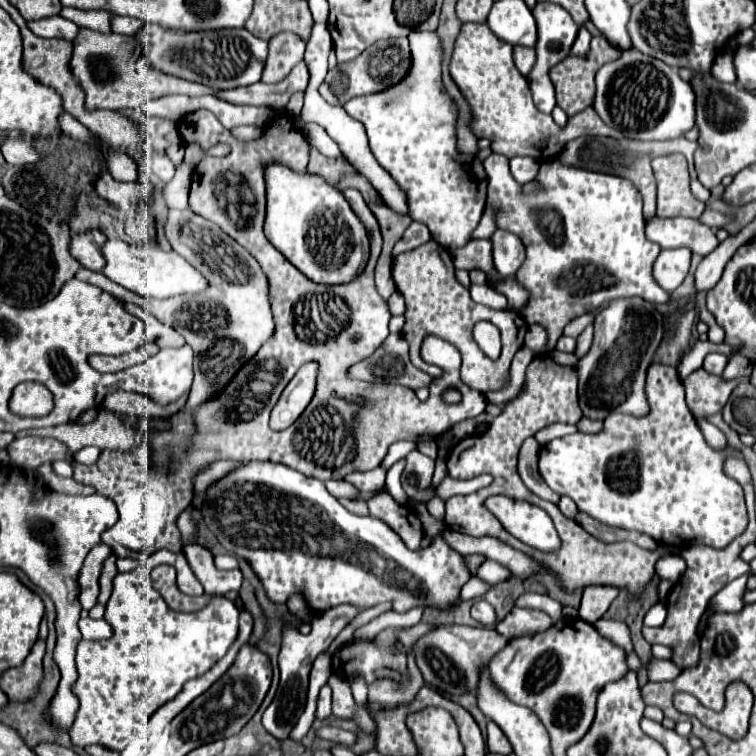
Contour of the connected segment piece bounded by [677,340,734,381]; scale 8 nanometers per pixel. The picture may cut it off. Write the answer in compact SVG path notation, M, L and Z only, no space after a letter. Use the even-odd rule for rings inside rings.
M709 340L696 341L692 346L692 349L684 355L684 359L680 361L680 365L677 367L680 379L684 381L684 379L686 379L692 372L696 371L696 369L700 369L706 355L714 352L724 353L724 355L732 355L734 349L730 349L730 347L724 345L724 343L714 344Z

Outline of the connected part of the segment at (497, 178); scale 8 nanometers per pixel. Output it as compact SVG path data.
M492 153L484 161L484 169L488 175L488 205L498 209L498 227L518 235L526 247L526 261L516 271L518 281L530 291L530 301L522 309L522 317L528 323L540 323L546 327L548 353L554 351L564 325L590 309L622 297L642 297L650 303L666 303L670 299L670 293L652 277L652 265L660 247L644 235L646 221L642 217L642 195L634 183L618 175L566 167L556 157L540 165L536 179L542 183L544 191L524 197L520 191L522 187L508 171L508 157Z

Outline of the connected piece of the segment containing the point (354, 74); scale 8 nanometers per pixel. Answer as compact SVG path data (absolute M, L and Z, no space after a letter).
M398 37L398 39L386 39L386 41L378 41L374 47L366 49L356 61L352 63L344 63L338 69L330 71L326 77L326 83L330 87L330 91L334 93L334 97L340 103L346 103L354 97L362 97L362 95L370 95L370 93L378 93L384 91L386 87L392 87L394 83L400 83L406 75L406 71L410 71L410 45L406 37Z

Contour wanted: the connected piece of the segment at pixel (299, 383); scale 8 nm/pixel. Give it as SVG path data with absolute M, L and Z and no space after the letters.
M306 363L298 369L294 379L286 385L278 405L272 409L270 427L282 431L302 415L302 411L308 407L310 399L314 397L316 375L318 375L318 363Z

